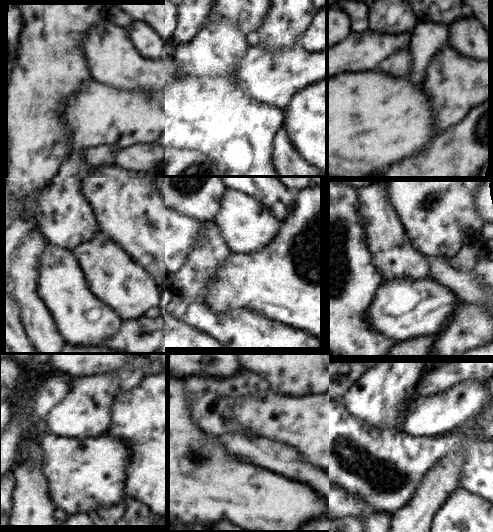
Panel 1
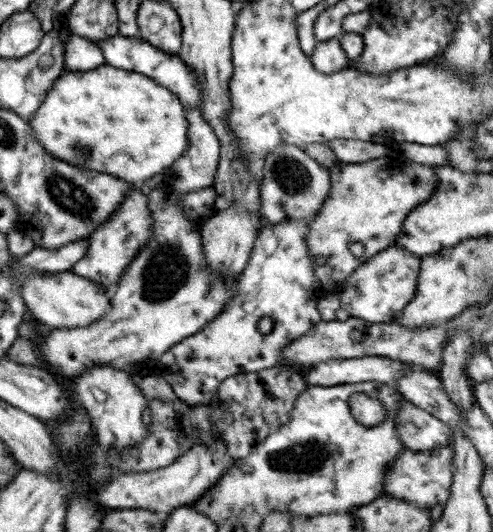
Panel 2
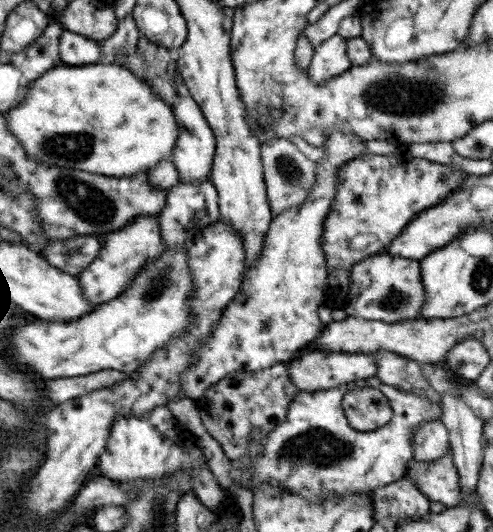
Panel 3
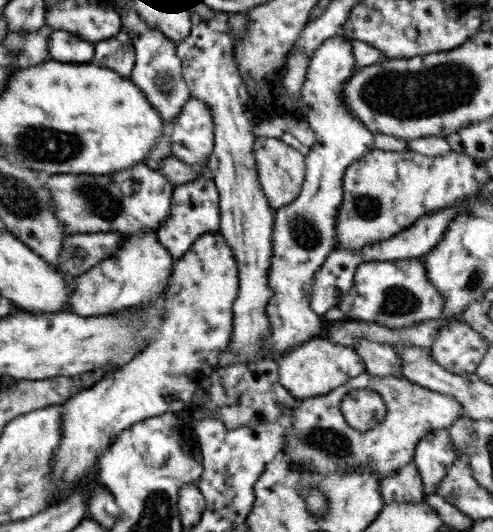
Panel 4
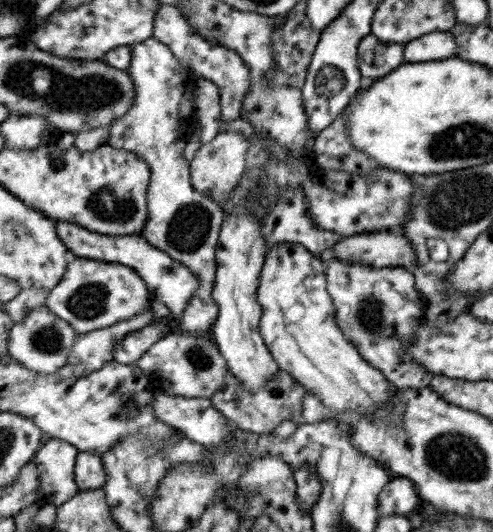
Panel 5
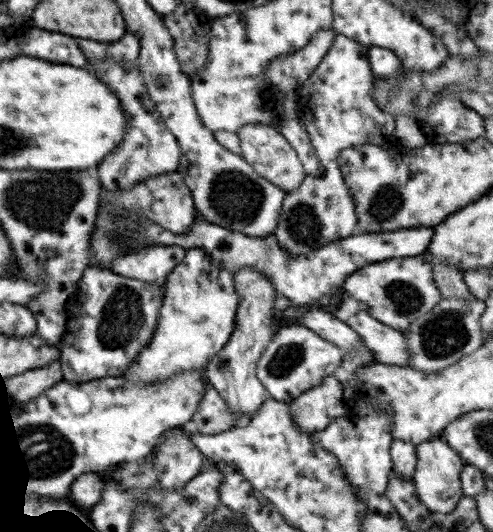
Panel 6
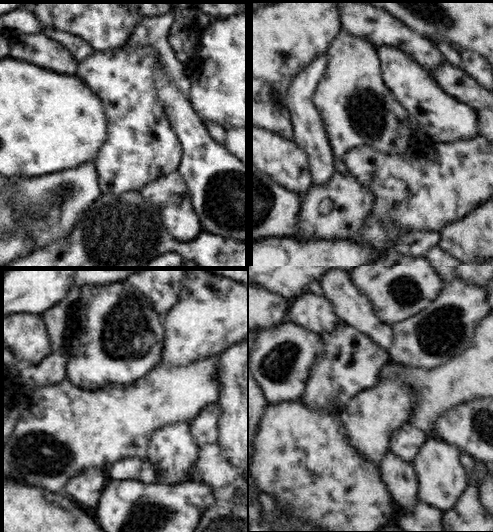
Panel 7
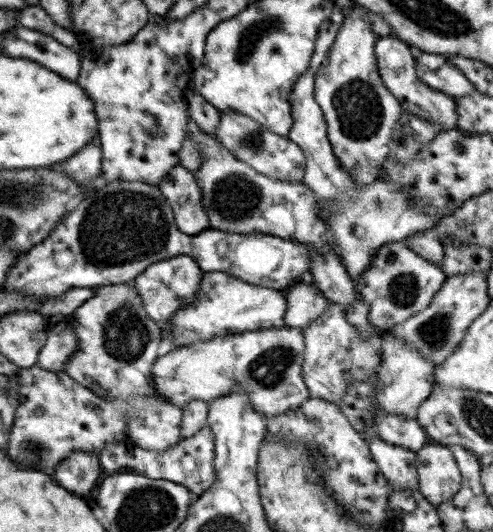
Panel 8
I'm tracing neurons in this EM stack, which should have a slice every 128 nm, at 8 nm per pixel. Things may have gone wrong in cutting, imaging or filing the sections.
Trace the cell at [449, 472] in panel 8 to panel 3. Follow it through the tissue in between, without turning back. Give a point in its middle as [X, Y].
[430, 442]

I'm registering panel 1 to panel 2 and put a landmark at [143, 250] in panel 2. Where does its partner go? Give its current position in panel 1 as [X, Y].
[350, 254]

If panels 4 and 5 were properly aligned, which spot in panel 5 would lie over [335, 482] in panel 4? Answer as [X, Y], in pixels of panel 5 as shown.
[157, 482]

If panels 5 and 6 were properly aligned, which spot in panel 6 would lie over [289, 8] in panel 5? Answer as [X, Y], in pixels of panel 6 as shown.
[203, 8]

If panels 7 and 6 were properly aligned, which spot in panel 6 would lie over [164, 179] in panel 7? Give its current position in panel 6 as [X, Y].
[166, 175]

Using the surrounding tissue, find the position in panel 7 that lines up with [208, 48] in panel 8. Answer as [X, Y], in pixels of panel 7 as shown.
[206, 52]

